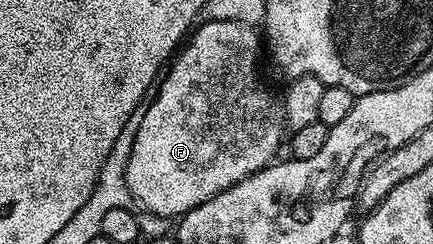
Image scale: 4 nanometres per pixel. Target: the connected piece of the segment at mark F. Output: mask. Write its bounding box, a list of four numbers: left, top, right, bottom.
[124,19,286,217]

